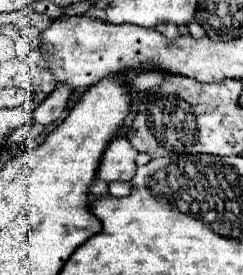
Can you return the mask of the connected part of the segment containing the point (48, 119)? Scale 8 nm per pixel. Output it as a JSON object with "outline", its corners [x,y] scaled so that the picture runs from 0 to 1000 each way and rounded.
{"outline":[[[222,324],[140,404],[140,433],[148,447],[165,455],[206,455],[222,440],[247,433],[272,375],[280,375],[280,353],[288,353],[296,324]]]}

